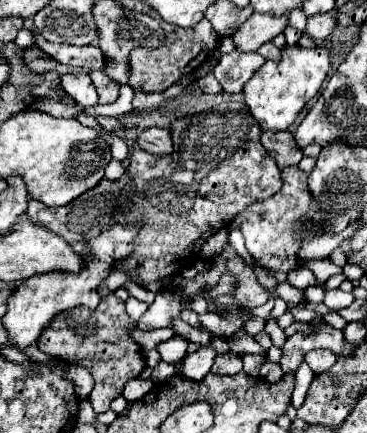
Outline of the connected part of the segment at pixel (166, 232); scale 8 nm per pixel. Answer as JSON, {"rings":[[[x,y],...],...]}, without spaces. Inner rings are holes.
{"rings":[[[230,99],[216,107],[216,111],[210,113],[196,113],[196,123],[174,119],[172,121],[172,143],[174,151],[170,155],[150,155],[150,153],[138,153],[132,151],[130,165],[124,171],[124,175],[116,181],[102,179],[96,187],[82,193],[78,199],[70,201],[70,205],[64,207],[46,207],[38,201],[28,201],[26,215],[36,223],[46,227],[48,231],[60,235],[64,241],[88,241],[92,237],[98,237],[102,229],[108,225],[136,225],[140,227],[136,239],[134,239],[134,255],[138,257],[138,271],[124,271],[134,283],[150,283],[168,275],[178,275],[182,267],[190,265],[194,257],[198,255],[200,247],[204,245],[204,239],[208,239],[218,229],[232,223],[232,219],[244,211],[248,205],[256,201],[264,201],[280,191],[282,179],[280,169],[276,161],[266,153],[266,149],[260,143],[260,125],[254,121],[248,105],[242,99]],[[178,169],[190,169],[192,183],[182,185],[176,183],[174,173]]]}

